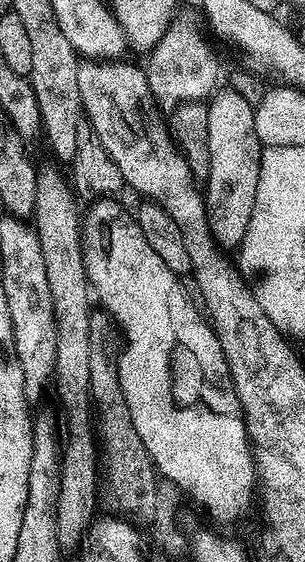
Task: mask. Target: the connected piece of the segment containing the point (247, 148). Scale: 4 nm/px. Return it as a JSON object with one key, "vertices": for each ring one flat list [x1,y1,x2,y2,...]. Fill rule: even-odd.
{"vertices":[[232,88,216,89,207,102,209,112,209,172,205,176,205,197,209,228,224,248,238,248,243,243,253,204,257,180,261,176,261,145,255,127,255,107],[207,182,207,186,206,186]]}

